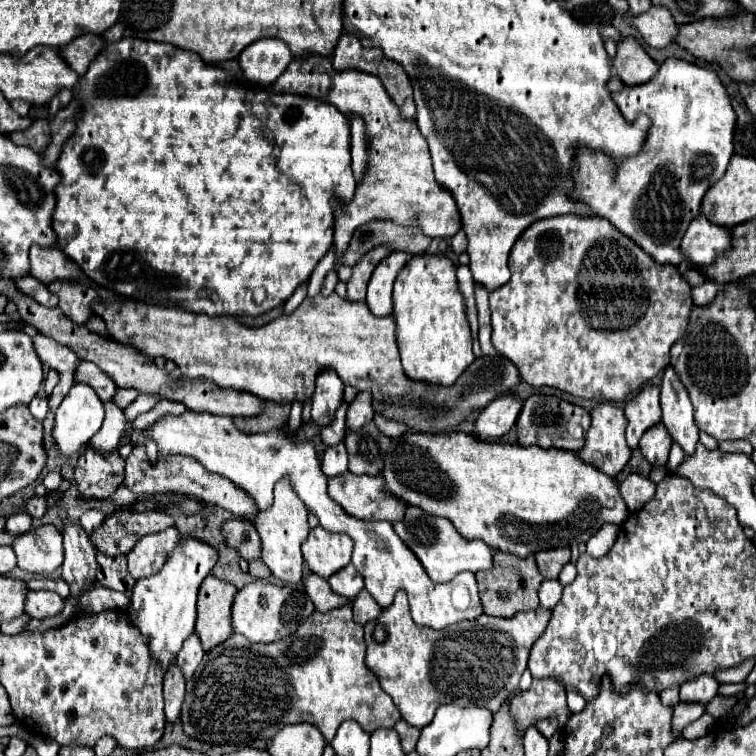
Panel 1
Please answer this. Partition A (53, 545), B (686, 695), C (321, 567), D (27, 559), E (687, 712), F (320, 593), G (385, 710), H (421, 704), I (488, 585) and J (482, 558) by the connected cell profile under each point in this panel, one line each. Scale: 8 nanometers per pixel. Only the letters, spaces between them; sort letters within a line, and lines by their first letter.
A D
B
C
E
F
G
H
I
J

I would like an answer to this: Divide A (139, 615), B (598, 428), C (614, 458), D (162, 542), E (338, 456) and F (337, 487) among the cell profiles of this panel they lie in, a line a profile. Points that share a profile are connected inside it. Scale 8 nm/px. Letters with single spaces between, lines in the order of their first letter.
A
B C
D
E
F

